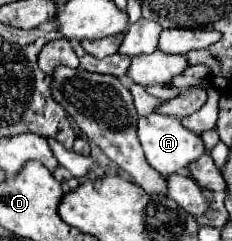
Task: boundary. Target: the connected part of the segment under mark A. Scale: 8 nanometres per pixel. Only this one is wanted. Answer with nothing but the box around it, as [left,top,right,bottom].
[138,114,206,176]

